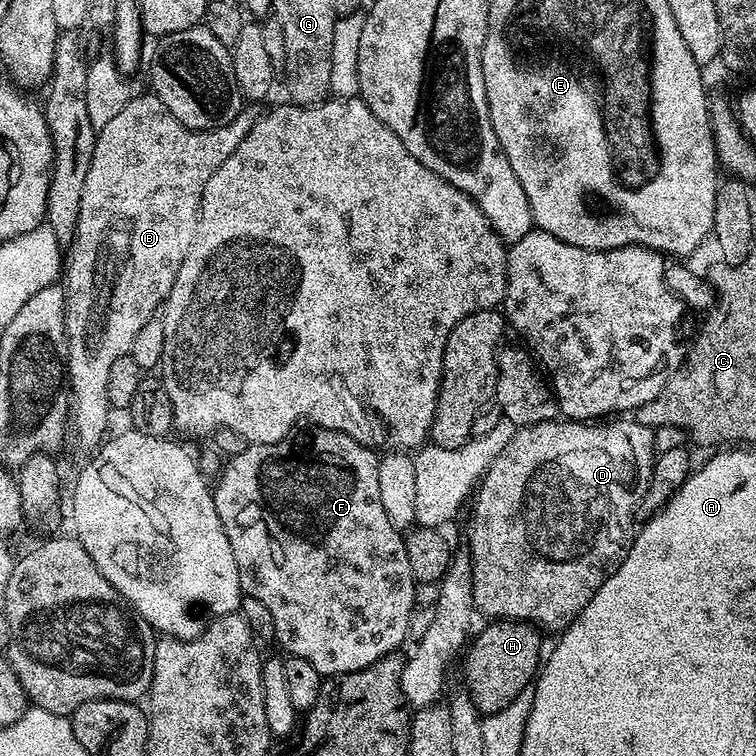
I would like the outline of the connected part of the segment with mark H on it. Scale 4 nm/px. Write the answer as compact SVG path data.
M496 618L481 630L480 633L471 637L464 656L464 684L466 692L472 697L474 706L482 714L498 712L507 706L512 700L522 696L523 688L533 683L538 669L542 664L542 652L540 656L541 629L527 620L509 620Z

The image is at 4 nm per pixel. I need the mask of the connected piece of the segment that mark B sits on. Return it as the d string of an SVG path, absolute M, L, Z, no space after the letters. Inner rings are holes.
M133 95L132 100L97 131L94 158L86 174L86 186L82 186L76 237L66 252L66 279L62 287L68 331L68 423L71 439L76 439L84 448L95 449L105 439L108 396L110 400L110 381L117 367L115 364L131 353L134 334L138 334L138 330L157 315L158 309L167 300L174 278L194 242L202 190L206 190L210 174L214 174L214 170L218 170L218 166L234 154L238 142L246 138L258 119L258 112L252 109L255 107L248 106L226 126L195 132L182 126L182 122L178 122L178 118L162 106L158 97L147 95Z

